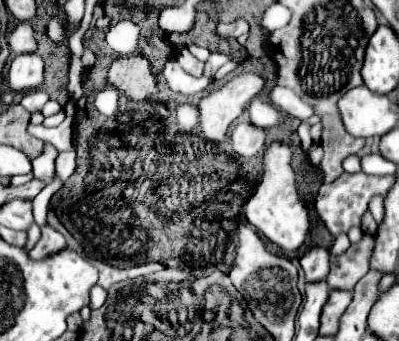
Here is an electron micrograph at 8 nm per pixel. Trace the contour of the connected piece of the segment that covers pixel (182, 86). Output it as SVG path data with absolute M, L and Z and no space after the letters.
M170 59L164 67L164 77L168 81L168 87L180 95L196 95L196 93L202 93L204 89L208 89L208 85L212 81L200 81L192 75L188 75L176 59Z

